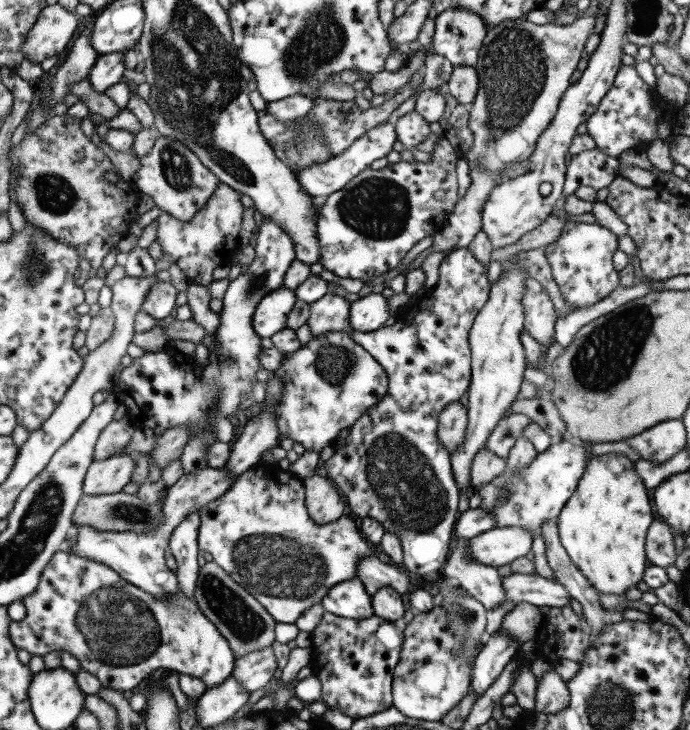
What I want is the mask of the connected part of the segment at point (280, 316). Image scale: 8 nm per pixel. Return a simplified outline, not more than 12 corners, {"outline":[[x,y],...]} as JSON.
{"outline":[[281,286],[257,302],[252,325],[259,338],[286,327],[294,291]]}

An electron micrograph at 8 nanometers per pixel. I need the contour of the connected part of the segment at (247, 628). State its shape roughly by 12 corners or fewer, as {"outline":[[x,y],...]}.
{"outline":[[217,564],[193,599],[234,658],[271,646],[273,617]]}

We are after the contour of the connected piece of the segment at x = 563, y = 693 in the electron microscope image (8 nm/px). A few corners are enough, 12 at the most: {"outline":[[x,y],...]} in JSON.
{"outline":[[554,669],[535,686],[534,712],[569,705],[567,685]]}

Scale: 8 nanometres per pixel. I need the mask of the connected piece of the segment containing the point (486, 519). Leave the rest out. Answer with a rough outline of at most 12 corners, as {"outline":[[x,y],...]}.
{"outline":[[470,491],[469,509],[458,513],[453,537],[473,538],[493,527],[493,514],[478,508]]}

